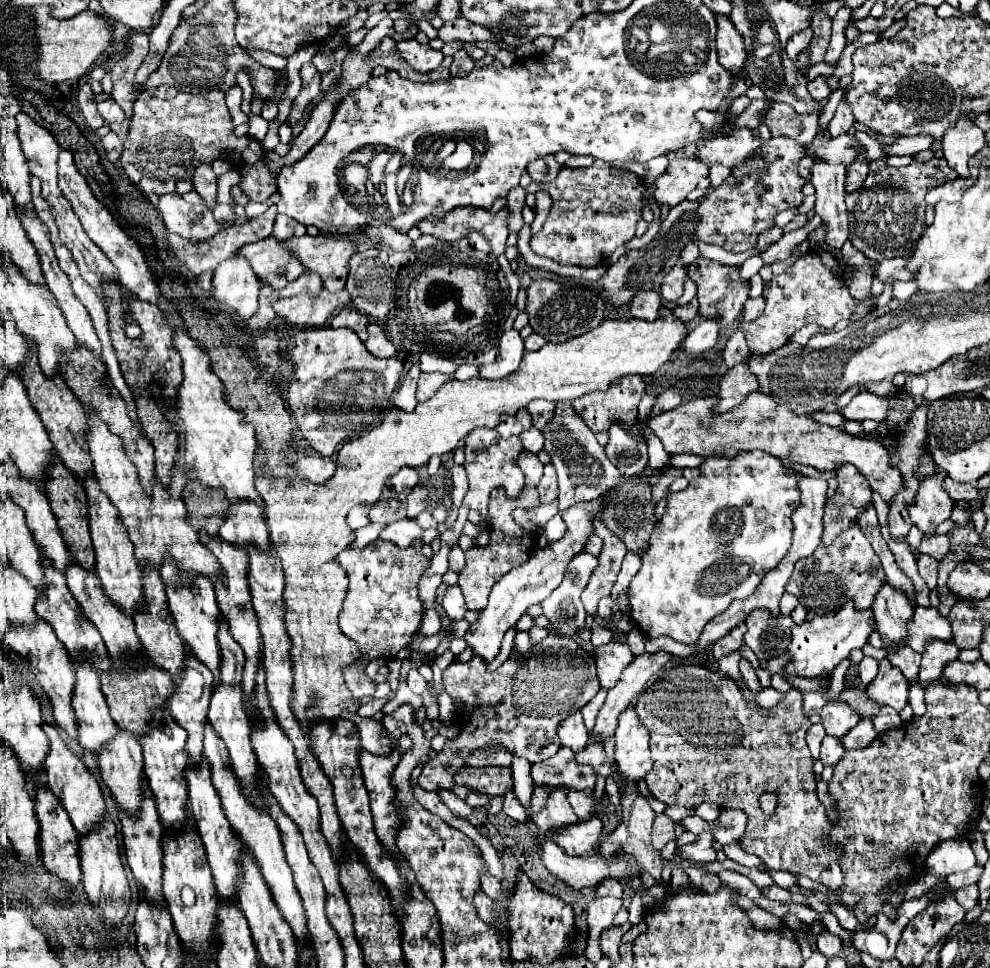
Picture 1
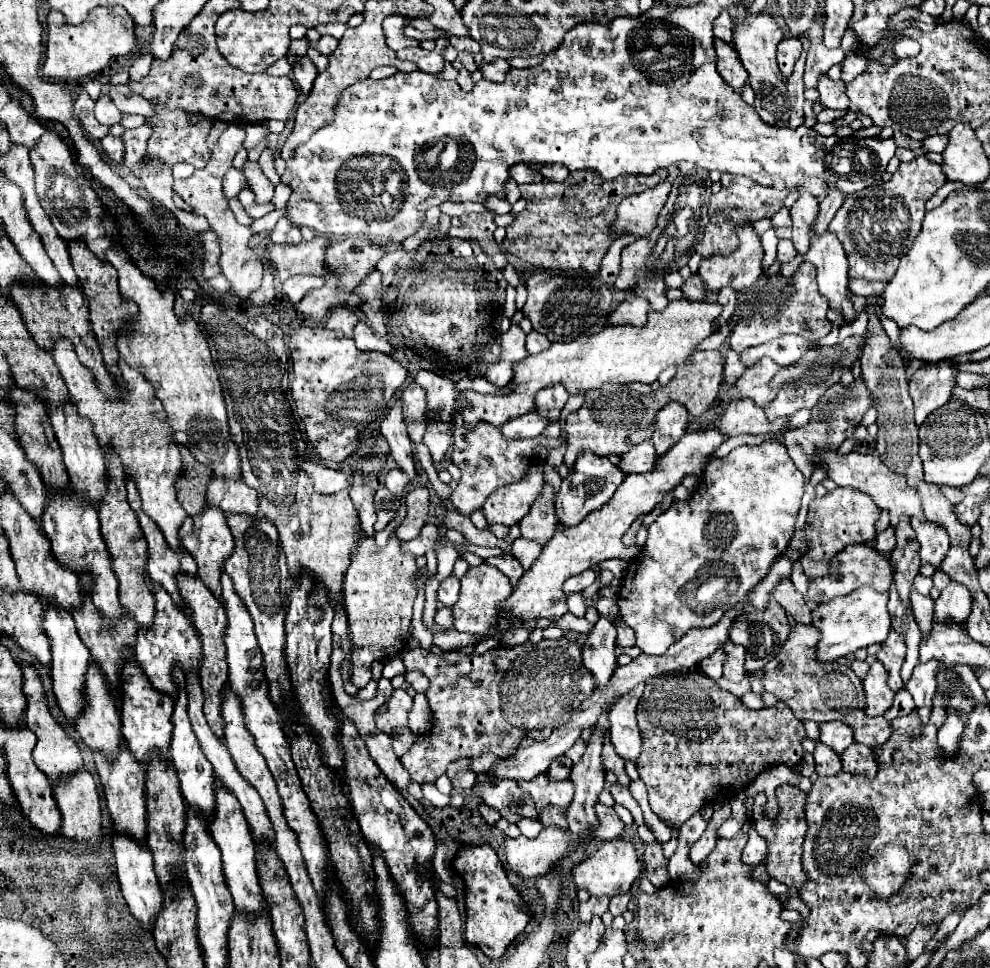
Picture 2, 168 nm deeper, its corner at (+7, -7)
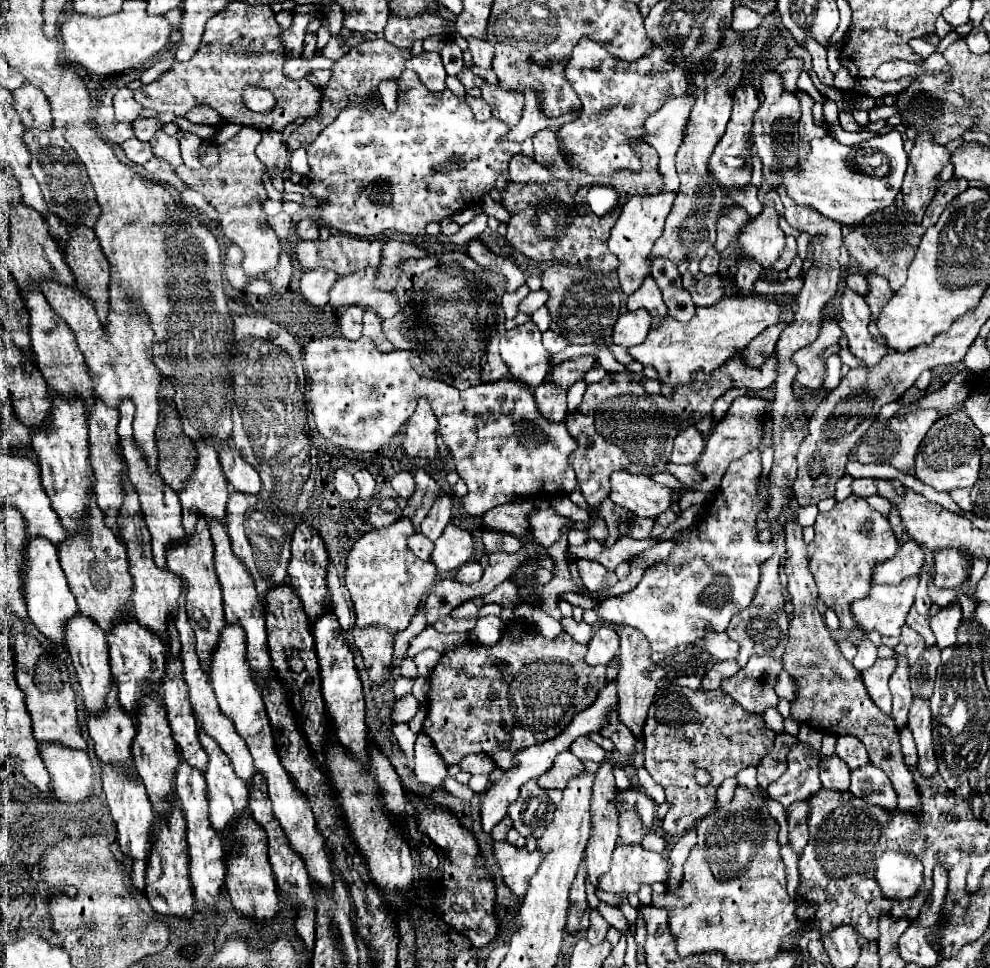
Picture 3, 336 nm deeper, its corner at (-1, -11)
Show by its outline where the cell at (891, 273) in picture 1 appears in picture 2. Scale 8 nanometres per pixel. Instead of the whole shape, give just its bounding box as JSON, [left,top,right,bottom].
[850,279,884,297]

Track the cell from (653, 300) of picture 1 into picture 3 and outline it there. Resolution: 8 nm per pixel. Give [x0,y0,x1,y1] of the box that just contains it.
[612,309,652,349]

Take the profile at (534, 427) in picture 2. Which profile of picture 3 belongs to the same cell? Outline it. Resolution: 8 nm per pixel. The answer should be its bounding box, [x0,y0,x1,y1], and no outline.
[534,379,568,423]

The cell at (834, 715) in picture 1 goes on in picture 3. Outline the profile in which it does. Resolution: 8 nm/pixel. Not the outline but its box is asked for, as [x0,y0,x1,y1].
[836,735,870,771]

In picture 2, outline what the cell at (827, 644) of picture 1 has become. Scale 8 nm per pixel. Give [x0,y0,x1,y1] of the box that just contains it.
[812,587,890,661]

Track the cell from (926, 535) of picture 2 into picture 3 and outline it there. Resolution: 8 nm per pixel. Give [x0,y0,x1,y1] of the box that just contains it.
[934,549,972,589]

